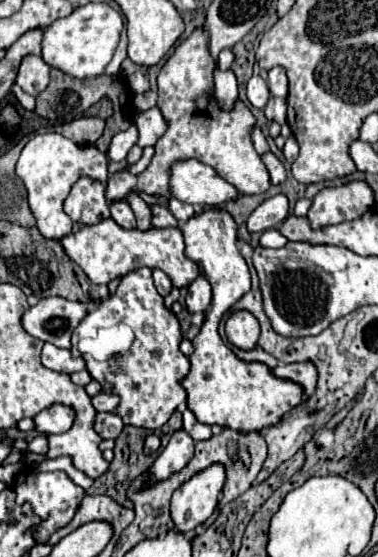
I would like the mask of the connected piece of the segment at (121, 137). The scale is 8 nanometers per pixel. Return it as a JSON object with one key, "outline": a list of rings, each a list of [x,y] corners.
{"outline":[[[131,125],[127,131],[121,131],[113,137],[111,147],[109,147],[109,157],[111,161],[125,161],[129,149],[137,143],[137,127]]]}

